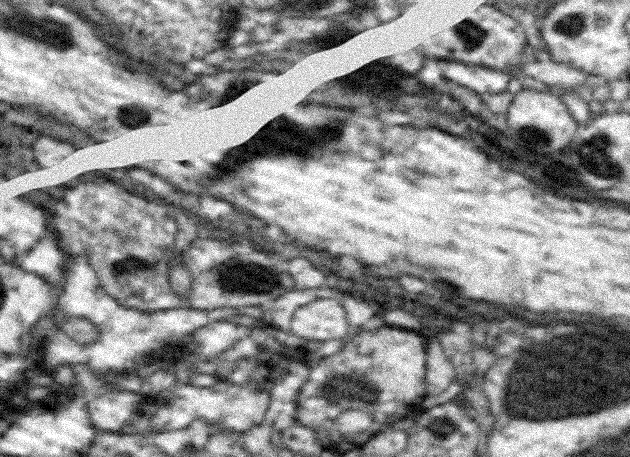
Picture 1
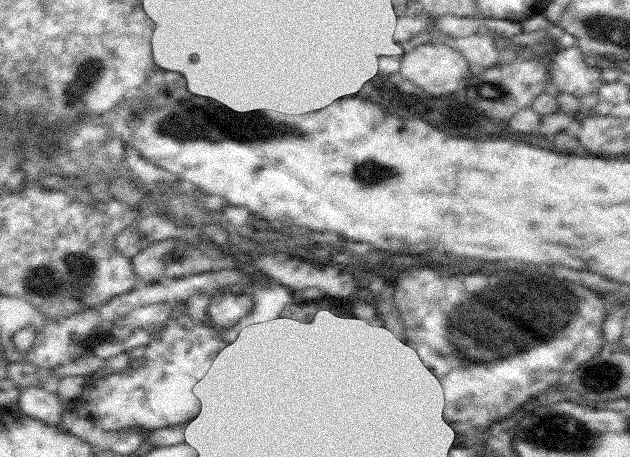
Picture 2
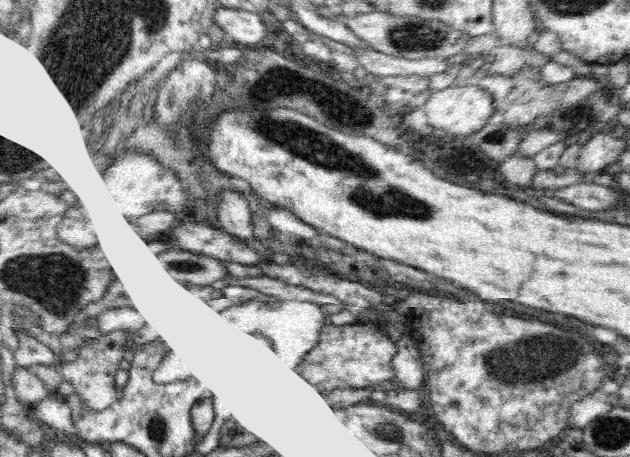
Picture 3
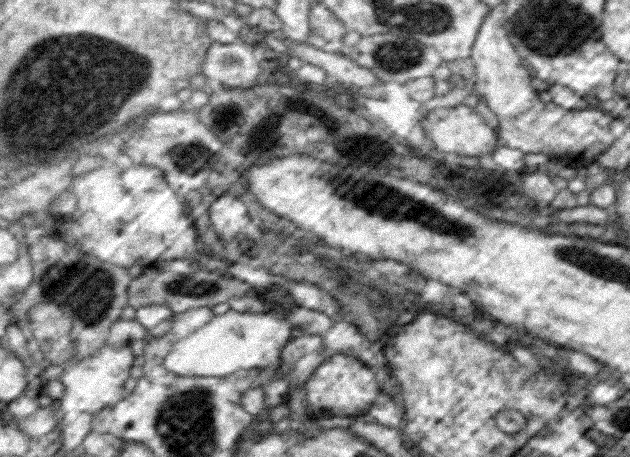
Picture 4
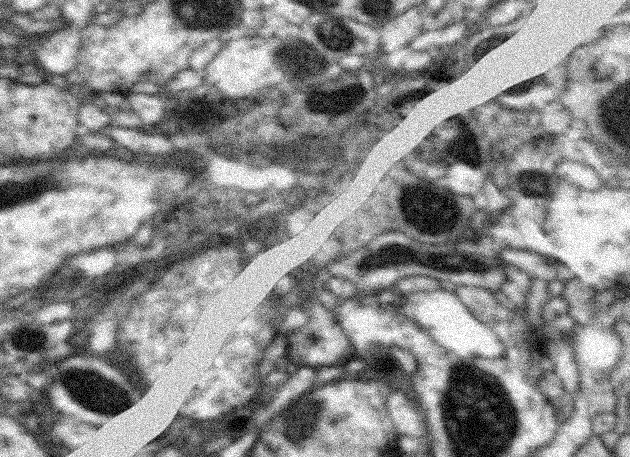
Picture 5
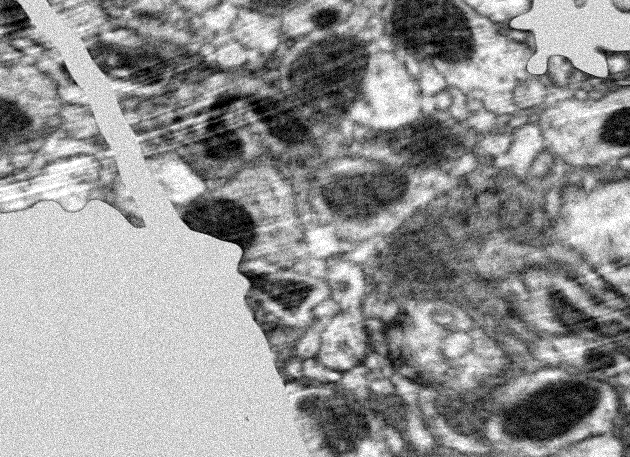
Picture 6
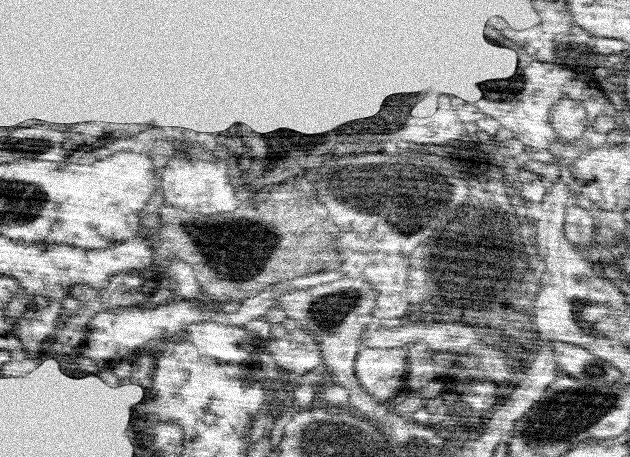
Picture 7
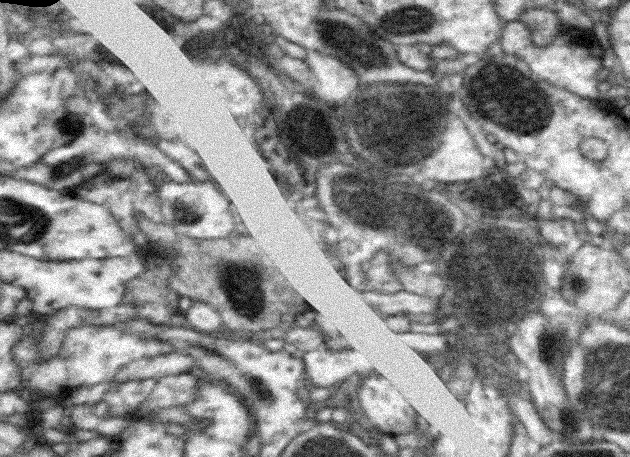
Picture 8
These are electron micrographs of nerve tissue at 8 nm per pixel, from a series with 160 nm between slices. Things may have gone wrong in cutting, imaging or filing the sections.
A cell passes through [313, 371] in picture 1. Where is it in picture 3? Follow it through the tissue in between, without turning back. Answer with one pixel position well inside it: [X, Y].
[349, 358]

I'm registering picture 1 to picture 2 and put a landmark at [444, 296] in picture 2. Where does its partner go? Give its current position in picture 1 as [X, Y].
[526, 341]

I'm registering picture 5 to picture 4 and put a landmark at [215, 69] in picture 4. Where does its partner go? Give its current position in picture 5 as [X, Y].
[527, 92]

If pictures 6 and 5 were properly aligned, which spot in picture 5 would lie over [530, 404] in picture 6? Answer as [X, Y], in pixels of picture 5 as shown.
[116, 378]

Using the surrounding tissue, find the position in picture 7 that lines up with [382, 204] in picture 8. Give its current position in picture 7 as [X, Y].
[364, 174]

